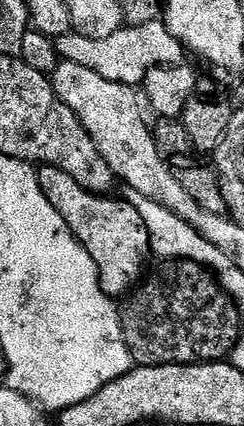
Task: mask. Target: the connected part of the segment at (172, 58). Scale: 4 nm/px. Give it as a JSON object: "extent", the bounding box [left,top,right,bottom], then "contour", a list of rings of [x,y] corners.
{"extent":[54,19,185,86],"contour":[[[162,19],[145,22],[145,26],[124,26],[109,34],[109,38],[85,38],[70,34],[56,39],[54,43],[60,61],[77,62],[77,66],[85,66],[93,70],[93,74],[101,74],[101,78],[109,78],[109,82],[118,84],[139,86],[145,74],[155,68],[170,68],[184,63],[185,45],[168,30]]]}

